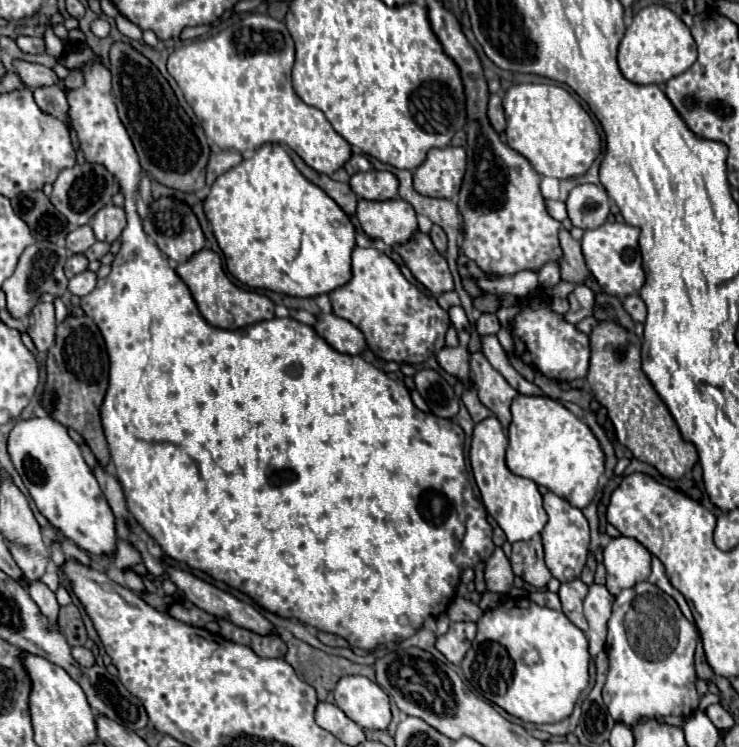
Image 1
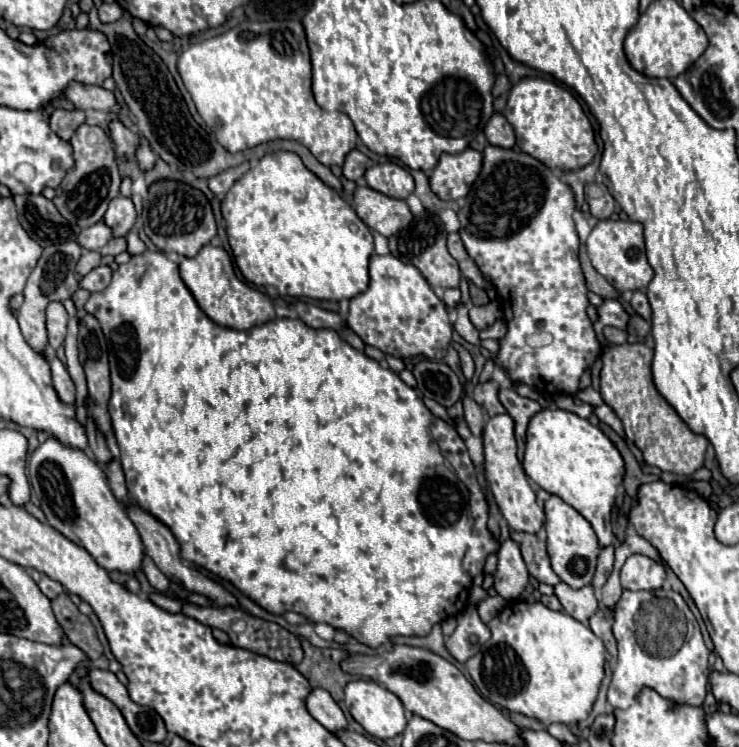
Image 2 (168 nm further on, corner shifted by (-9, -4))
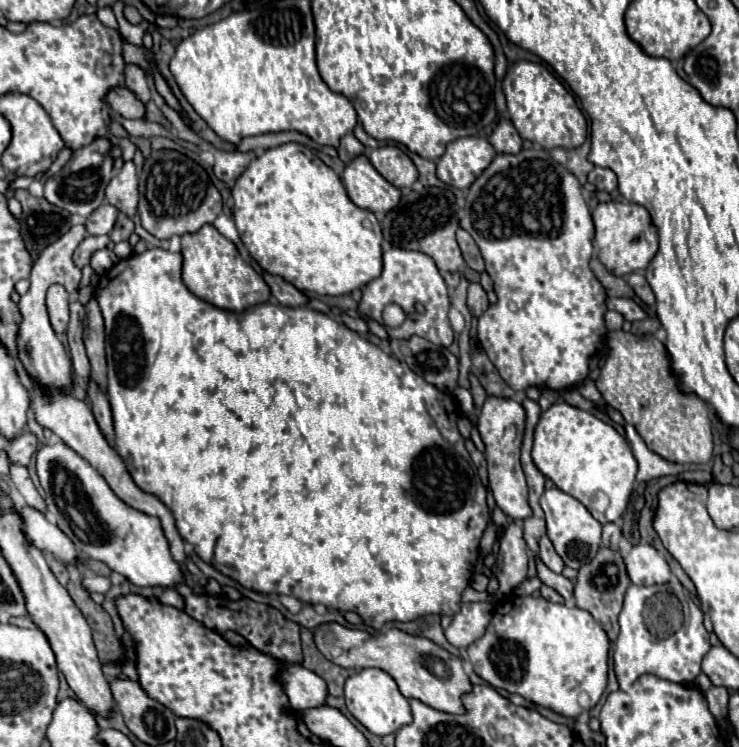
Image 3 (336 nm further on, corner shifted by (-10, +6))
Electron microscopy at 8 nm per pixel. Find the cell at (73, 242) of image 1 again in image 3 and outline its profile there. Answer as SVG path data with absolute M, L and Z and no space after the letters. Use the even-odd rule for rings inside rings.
M104 202L100 208L96 208L88 218L86 218L86 230L94 236L102 236L102 234L110 234L114 224L118 218L118 210L116 206Z

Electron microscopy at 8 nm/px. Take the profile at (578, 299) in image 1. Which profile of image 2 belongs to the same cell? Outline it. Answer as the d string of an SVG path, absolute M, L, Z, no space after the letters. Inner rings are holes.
M603 300L603 304L597 308L597 322L593 324L593 328L597 334L603 347L611 346L607 344L603 338L603 328L605 326L617 326L617 328L625 328L627 326L627 312L623 310L619 300Z

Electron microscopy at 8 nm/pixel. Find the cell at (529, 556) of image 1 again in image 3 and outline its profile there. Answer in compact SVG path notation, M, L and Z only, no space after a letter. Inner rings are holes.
M542 536L542 540L540 540L540 558L556 574L560 574L564 570L564 562L556 554L556 550L554 550L554 546L552 546L552 542L550 542L548 536Z

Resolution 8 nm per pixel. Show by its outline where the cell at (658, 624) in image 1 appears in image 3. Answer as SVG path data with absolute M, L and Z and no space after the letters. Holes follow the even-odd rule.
M678 582L662 586L630 586L618 622L620 634L614 650L614 672L620 690L628 690L642 674L654 674L678 684L692 682L700 674L700 662L710 650L710 640L702 624L702 610ZM684 602L688 606L688 620Z

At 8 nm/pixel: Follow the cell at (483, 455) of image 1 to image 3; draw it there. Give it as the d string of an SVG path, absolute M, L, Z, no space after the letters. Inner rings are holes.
M488 396L484 406L478 414L478 432L486 446L486 462L488 462L488 476L490 488L498 508L510 518L528 518L532 514L528 506L528 486L520 466L520 448L524 438L526 426L526 412L520 402L502 398L502 396Z

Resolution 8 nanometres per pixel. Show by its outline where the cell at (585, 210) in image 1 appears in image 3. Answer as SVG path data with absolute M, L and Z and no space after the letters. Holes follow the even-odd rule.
M594 168L590 174L588 174L588 180L598 188L598 190L606 190L606 192L612 192L616 188L616 174L610 170L610 168Z

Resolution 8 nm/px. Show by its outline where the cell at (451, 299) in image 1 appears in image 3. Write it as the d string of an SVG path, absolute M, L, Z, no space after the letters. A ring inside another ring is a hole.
M472 282L472 284L468 286L468 310L470 310L470 314L478 318L486 308L488 308L486 292L482 290L480 284Z

